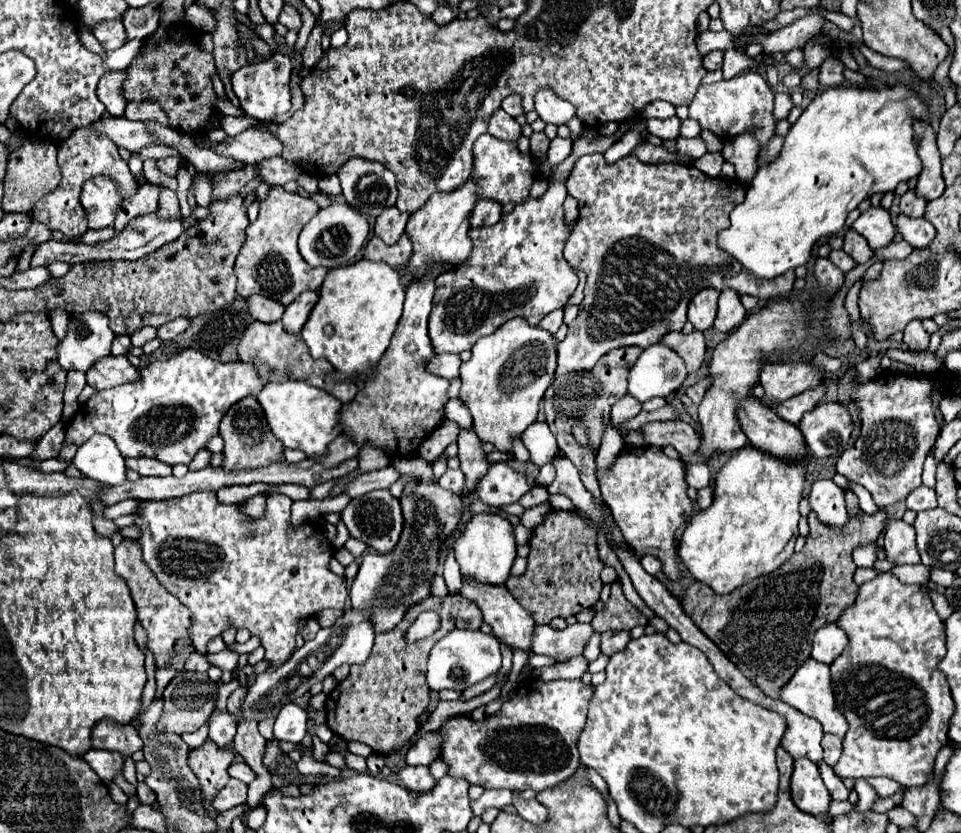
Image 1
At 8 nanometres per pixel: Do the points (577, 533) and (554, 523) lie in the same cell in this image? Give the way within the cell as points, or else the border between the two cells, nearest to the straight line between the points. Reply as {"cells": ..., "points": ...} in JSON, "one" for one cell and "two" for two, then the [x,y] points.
{"cells":"one","points":[[565,525]]}

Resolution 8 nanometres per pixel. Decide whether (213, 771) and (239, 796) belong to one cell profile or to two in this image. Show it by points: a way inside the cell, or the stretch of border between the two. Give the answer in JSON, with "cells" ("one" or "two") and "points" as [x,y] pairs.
{"cells":"two","points":[[217,814],[216,811],[213,810],[213,807],[211,806],[210,799],[214,797],[216,793],[219,793],[229,783],[230,778]]}

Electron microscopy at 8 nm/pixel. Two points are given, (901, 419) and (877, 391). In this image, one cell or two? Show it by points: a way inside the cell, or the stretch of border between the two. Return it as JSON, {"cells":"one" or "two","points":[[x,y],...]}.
{"cells":"one","points":[[895,414]]}

